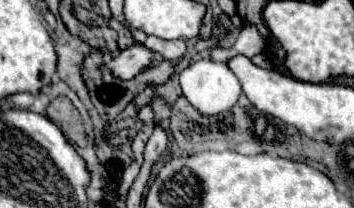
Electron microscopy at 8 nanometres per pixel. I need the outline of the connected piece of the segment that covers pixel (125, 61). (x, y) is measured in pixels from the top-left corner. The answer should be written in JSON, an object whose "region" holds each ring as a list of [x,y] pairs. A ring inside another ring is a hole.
{"region":[[[135,44],[131,48],[123,50],[117,58],[109,60],[105,66],[113,72],[113,76],[131,80],[133,76],[137,76],[141,70],[149,68],[151,64],[153,64],[153,52],[149,48],[145,48],[143,44]]]}

